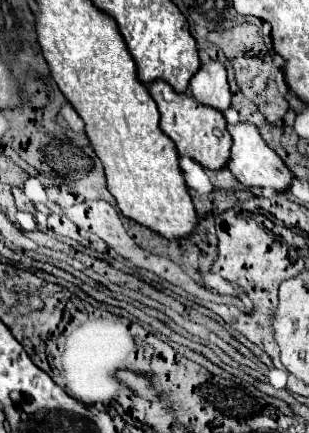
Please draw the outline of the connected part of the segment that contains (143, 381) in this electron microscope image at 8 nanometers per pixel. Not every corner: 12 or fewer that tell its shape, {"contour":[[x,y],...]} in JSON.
{"contour":[[118,371],[118,379],[146,399],[156,399],[150,379]]}

